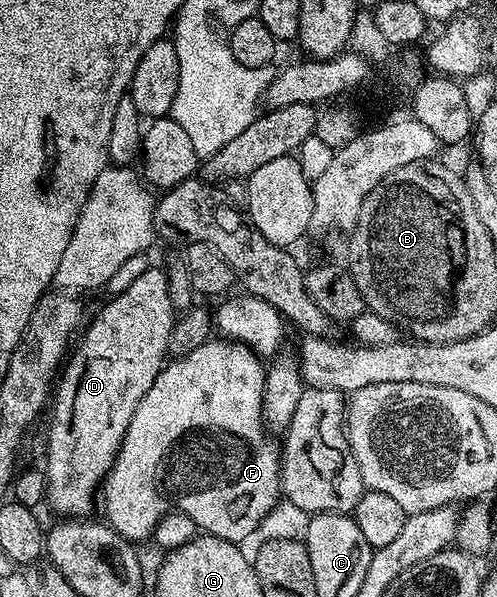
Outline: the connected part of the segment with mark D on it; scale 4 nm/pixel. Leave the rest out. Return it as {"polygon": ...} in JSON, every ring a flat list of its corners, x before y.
{"polygon":[[156,265,149,266,146,273,142,273,142,277,138,277,138,281,134,281,134,285,130,285,130,289,122,289,122,293,111,296,107,301,108,304,101,309,96,315,96,320,83,328,82,334,79,336,78,342,75,344,74,350,67,356,66,362,63,364,62,370,58,375,58,382,54,387,54,394,50,399,50,411,52,407,52,420,48,423,48,452,44,455,44,464,42,470,44,472,44,480,48,486,46,496,47,506,52,506,60,517,88,517,92,511,92,506,97,506,98,492,101,490,105,477,108,475,109,469,114,465,116,455,120,451,120,445,126,435,126,429,130,425,130,421,138,405,142,401,142,397,146,397,146,393,150,389,150,385,154,385,154,381,158,377,158,373,165,365,166,356,168,355,168,342,170,341,170,333,172,332,172,324,174,322,174,310,170,301,170,289,168,288,169,272,159,271]]}

